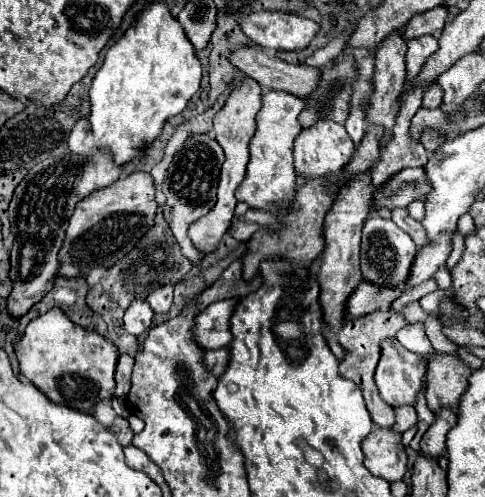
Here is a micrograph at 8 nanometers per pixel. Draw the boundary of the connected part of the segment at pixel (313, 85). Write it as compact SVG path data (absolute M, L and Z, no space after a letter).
M240 46L240 48L234 48L228 54L228 62L232 66L236 66L242 74L254 78L260 86L264 86L268 90L284 90L284 92L296 94L300 98L310 96L318 88L318 82L320 82L320 76L322 76L320 68L306 66L306 64L288 64L288 62L276 58L276 56L268 56L262 46Z

